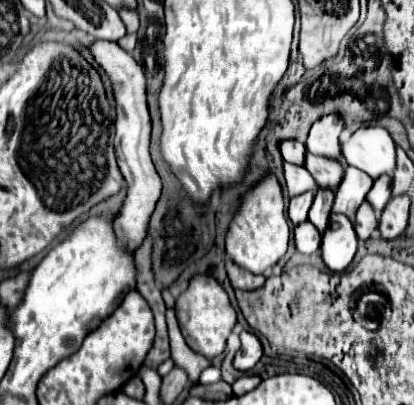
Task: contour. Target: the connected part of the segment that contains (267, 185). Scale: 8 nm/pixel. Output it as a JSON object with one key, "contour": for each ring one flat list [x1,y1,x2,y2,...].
{"contour":[[265,176,255,190,251,190,233,222,229,224,229,232,227,232,227,254,229,258,241,266,243,270,249,270,251,274,267,274,287,252,287,244,289,244,289,226,285,222,285,208,283,208,283,194,281,194,281,186,275,180,275,176]]}

